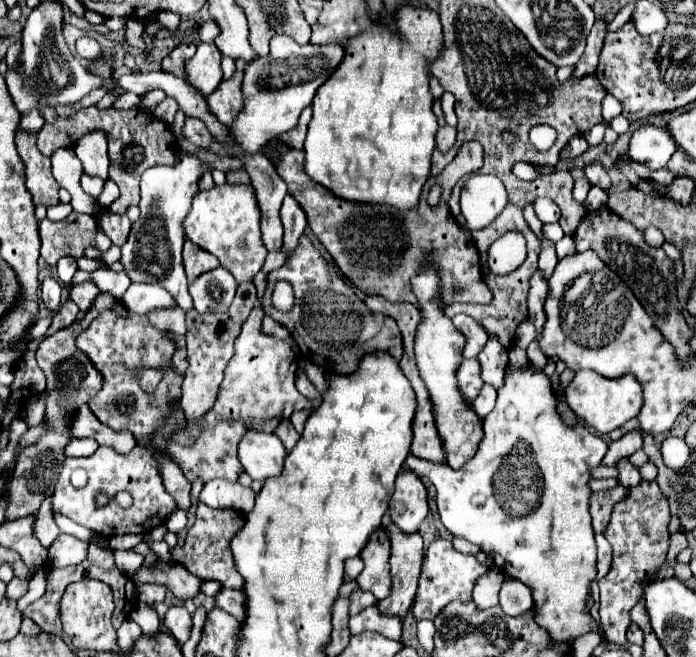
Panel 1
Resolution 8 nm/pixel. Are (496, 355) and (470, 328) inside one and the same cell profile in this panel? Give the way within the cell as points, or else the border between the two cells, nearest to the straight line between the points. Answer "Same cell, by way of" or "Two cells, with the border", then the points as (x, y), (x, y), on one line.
Two cells, with the border (477, 358), (477, 355), (485, 348), (485, 345), (487, 344), (487, 341), (489, 340), (489, 337), (491, 335)

